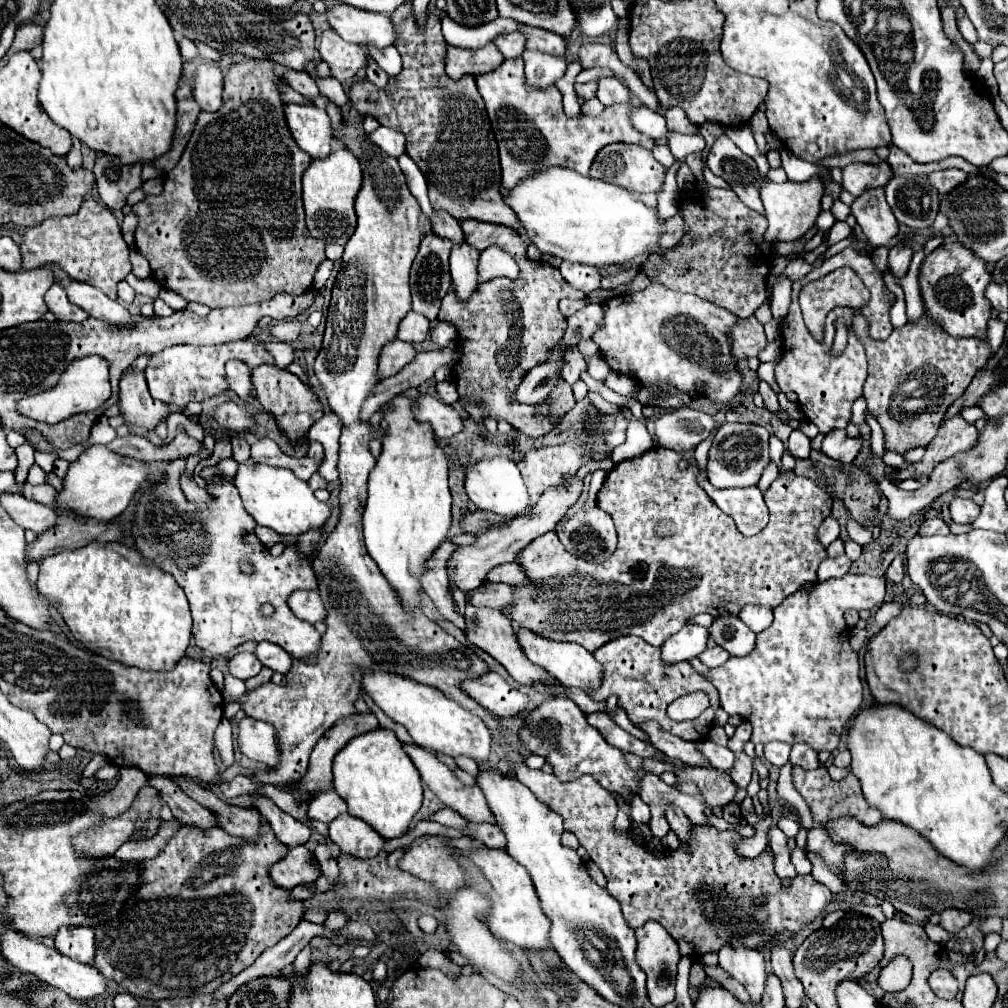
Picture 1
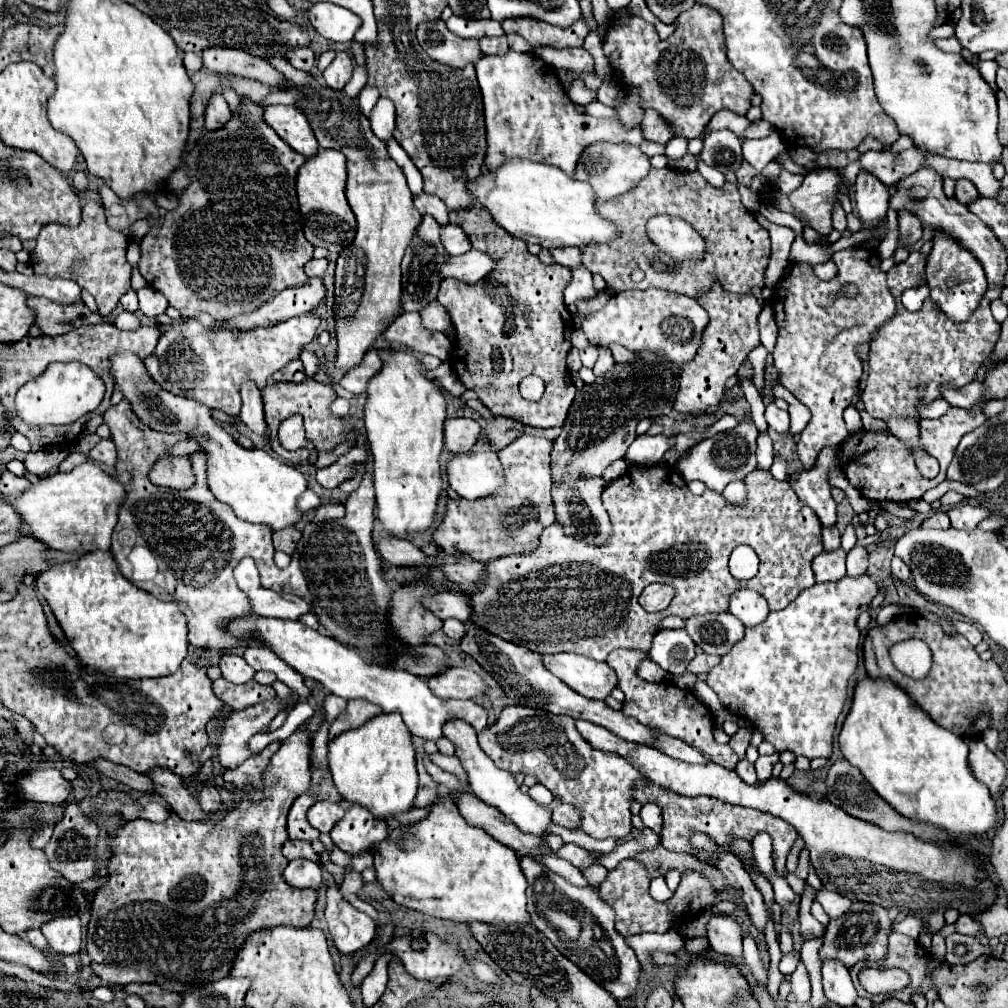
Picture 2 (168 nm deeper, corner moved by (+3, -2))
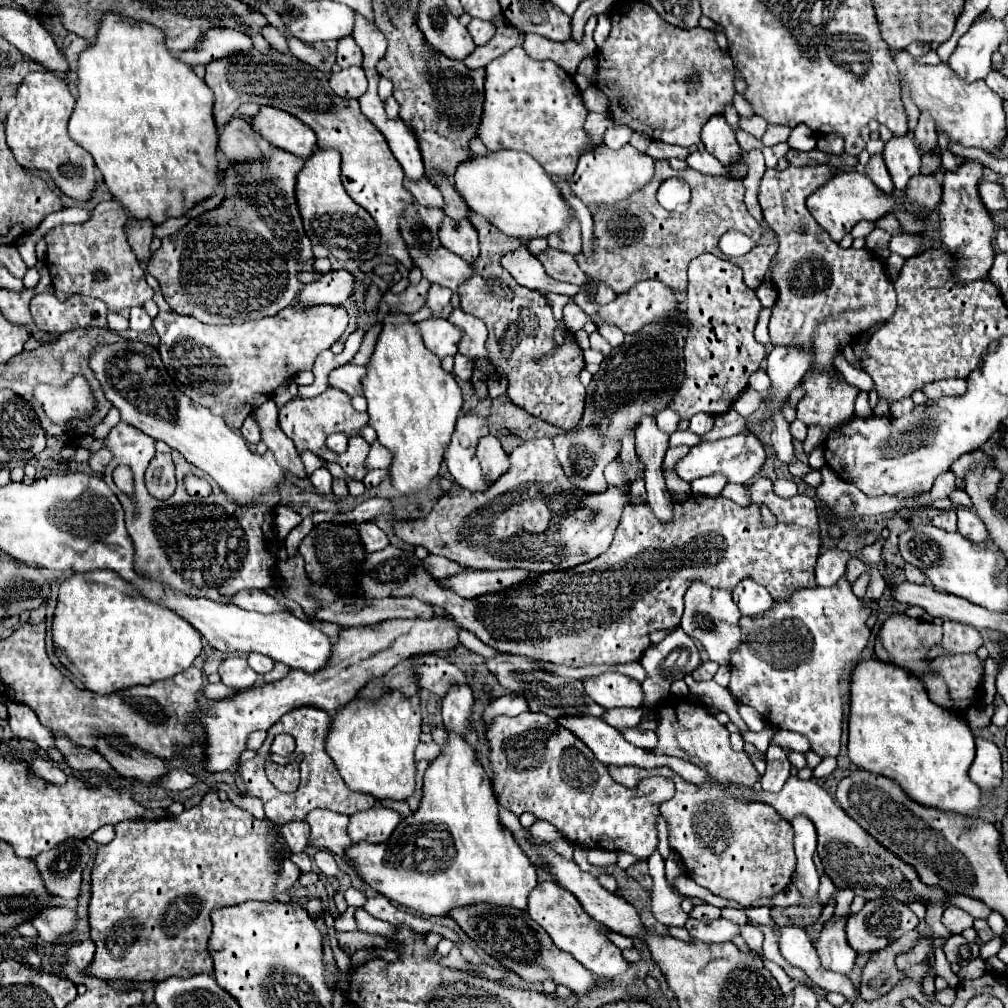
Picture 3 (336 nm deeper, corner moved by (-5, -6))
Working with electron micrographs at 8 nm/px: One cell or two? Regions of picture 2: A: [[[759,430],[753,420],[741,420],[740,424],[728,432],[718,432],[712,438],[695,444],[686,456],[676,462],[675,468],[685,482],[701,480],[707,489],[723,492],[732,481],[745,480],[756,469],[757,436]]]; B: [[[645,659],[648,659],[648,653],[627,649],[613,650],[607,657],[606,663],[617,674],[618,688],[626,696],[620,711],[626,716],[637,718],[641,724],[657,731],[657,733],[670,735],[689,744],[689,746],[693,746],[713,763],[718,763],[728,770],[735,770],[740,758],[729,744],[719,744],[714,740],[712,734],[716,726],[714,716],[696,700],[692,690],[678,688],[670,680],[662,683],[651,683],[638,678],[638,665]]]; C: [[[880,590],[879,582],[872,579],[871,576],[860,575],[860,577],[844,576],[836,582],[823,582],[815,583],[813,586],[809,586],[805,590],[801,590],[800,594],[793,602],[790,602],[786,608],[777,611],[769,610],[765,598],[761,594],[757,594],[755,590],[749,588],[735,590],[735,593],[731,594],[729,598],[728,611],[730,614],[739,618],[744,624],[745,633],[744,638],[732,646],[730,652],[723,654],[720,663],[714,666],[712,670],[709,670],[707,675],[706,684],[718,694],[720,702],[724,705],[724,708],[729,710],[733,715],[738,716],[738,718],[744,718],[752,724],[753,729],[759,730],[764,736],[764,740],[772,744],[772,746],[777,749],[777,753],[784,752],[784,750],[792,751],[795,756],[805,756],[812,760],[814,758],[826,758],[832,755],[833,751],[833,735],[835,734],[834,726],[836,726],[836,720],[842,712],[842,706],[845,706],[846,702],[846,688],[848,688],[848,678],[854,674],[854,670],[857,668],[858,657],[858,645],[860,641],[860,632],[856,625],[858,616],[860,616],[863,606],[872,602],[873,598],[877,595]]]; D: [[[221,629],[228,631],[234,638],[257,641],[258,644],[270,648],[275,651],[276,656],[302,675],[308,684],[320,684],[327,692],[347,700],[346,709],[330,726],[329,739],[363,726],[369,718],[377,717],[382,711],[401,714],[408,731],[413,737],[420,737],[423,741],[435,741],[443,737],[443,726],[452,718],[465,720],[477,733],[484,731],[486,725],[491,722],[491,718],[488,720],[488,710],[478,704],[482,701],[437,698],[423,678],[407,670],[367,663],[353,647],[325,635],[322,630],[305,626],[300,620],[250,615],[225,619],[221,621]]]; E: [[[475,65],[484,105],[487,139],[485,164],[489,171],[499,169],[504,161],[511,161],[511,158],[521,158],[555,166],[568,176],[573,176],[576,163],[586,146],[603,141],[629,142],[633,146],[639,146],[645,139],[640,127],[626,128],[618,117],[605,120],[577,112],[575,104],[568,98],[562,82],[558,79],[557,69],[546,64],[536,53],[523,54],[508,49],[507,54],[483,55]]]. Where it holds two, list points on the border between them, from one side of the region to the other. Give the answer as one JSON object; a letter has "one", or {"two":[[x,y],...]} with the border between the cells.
{"A":"one","B":"one","C":{"two":[[771,611],[758,624],[745,627]]},"D":{"two":[[347,700],[360,697],[377,704],[383,710]]},"E":"one"}

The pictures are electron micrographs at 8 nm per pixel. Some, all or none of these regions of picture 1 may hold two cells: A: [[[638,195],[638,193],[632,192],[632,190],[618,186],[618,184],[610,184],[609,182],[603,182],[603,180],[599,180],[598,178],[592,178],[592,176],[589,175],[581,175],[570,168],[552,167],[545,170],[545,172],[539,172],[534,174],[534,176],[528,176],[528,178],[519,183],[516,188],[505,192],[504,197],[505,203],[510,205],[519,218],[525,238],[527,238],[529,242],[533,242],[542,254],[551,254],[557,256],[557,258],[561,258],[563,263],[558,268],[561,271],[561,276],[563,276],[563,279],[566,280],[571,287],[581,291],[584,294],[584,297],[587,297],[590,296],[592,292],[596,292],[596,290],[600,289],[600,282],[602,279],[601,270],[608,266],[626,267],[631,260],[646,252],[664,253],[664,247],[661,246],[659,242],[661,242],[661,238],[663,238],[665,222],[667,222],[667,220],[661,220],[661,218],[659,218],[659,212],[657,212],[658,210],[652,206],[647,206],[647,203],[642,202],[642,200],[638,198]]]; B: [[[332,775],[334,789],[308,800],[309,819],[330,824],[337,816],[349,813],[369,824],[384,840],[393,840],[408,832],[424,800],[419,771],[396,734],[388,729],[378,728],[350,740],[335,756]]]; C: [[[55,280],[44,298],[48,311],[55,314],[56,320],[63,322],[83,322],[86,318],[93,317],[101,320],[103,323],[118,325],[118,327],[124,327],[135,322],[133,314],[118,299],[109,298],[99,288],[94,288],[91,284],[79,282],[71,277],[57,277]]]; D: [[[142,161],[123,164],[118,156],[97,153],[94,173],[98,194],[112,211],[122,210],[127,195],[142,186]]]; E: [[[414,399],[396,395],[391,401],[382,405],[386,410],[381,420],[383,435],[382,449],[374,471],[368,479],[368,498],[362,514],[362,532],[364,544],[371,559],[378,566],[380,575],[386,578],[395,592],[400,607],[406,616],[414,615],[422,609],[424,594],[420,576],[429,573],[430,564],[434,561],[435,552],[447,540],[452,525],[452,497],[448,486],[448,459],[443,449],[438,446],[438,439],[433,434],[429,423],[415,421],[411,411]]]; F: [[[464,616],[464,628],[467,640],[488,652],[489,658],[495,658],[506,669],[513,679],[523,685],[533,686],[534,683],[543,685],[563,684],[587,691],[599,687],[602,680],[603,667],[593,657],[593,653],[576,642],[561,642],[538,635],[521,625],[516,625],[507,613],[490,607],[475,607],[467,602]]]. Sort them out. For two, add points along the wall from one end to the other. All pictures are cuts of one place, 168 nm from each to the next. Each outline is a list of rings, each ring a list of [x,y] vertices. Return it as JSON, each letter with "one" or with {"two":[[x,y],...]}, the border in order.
{"A":{"two":[[563,261],[589,264],[600,270]]},"B":{"two":[[334,789],[346,803],[348,812]]},"C":{"two":[[56,281],[65,289],[66,296],[90,316]]},"D":"one","E":"one","F":{"two":[[515,624],[513,626],[514,635],[523,653],[531,661],[550,673],[558,682]]}}

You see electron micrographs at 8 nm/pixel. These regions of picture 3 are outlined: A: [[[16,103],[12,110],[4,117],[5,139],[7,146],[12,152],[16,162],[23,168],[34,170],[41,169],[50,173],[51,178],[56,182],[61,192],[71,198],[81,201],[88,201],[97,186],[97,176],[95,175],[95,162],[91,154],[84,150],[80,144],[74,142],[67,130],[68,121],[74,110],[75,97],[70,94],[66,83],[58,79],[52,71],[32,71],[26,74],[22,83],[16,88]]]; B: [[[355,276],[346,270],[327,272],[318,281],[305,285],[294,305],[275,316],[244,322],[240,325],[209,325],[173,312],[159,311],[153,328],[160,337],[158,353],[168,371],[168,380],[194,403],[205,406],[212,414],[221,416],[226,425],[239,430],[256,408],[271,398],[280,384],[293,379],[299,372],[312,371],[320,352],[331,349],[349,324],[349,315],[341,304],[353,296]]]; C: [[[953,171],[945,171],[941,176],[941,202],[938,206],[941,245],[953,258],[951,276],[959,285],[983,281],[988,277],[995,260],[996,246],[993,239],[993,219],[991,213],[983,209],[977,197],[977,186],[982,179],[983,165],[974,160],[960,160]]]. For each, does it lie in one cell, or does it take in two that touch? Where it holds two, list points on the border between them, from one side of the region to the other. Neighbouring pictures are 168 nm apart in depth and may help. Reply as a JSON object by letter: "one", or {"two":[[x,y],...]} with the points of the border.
{"A":"one","B":{"two":[[293,305],[298,308],[310,308],[320,304],[340,305]]},"C":"one"}

